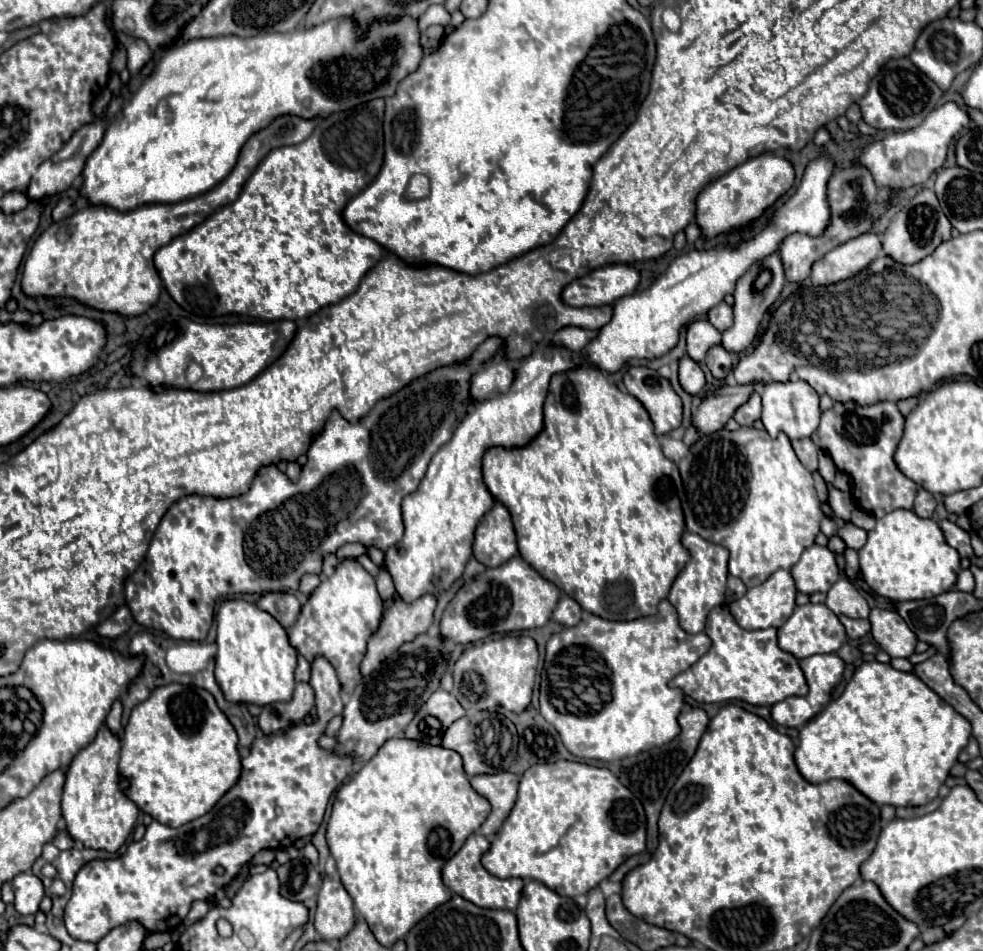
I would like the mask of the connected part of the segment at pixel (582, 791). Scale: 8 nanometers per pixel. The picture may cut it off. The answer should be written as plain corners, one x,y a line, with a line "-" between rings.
569,760
545,762
531,766
521,776
517,802
501,830
491,838
491,848
487,856
483,856
483,866
493,876
537,880
559,896
577,898
609,878
623,860
641,854
645,850
645,834
647,820
641,800
625,788
613,772

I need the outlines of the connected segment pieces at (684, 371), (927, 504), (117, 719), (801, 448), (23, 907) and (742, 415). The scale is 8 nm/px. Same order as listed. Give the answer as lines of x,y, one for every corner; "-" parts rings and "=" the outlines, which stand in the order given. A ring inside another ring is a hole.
683,356
679,360
679,382
689,394
699,394
701,388
705,386
705,376
699,364
691,356
=
919,490
917,498
915,498
915,506
913,506
913,512
917,516
923,516
923,518
931,518
933,512
935,512
935,506
937,506
937,496
931,494
929,490
=
119,700
113,704
113,708
111,708
109,716
107,716
105,726
107,726
113,734
119,732
119,728
121,728
121,702
119,702
=
803,438
803,440
793,440
793,450
797,454
797,458
801,460
801,464
811,470
817,472
817,446
811,442
811,438
=
21,872
13,878
11,888
15,892
15,908
19,914
35,914
43,900
43,882
33,872
=
755,392
747,404
737,408
733,418
739,422
739,426
753,426
753,422
759,416
761,416
761,396

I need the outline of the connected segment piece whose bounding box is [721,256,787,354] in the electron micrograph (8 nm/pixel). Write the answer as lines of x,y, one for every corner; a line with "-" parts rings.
771,256
771,260
763,260
763,264
755,264
755,268
747,270
747,274
739,280
739,284
735,288
735,294
733,294
735,296
735,306
733,306
735,322
733,322
733,328
723,332
721,346
727,352
739,354
755,342
755,338
759,334
759,324
761,324
765,312
769,310
769,306
773,306
773,302
779,298
785,282
787,280
783,276
783,264
781,264
779,256

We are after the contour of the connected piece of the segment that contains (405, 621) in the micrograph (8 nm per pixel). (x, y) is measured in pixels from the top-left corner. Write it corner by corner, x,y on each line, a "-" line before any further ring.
425,594
421,598
417,598
415,602
403,602
399,596
395,596
393,604
387,608
383,620
381,620
381,626
379,630
371,636
369,644
367,644
367,656
363,658
361,662
361,674
367,676
371,674
389,654
393,654
401,644
405,642
411,642
417,634
421,632
427,632
431,622
433,622
433,612
435,612
435,606
437,606
437,596
435,594

